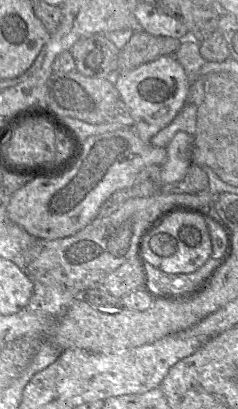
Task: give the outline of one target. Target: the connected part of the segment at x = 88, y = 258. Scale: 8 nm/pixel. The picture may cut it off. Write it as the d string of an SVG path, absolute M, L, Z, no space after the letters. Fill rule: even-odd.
M204 190L197 193L155 193L148 197L128 198L112 214L98 218L75 234L56 240L36 239L25 252L26 275L53 288L64 288L76 296L101 286L104 279L128 260L141 257L143 232L147 225L167 206L183 203L203 208L217 194Z

